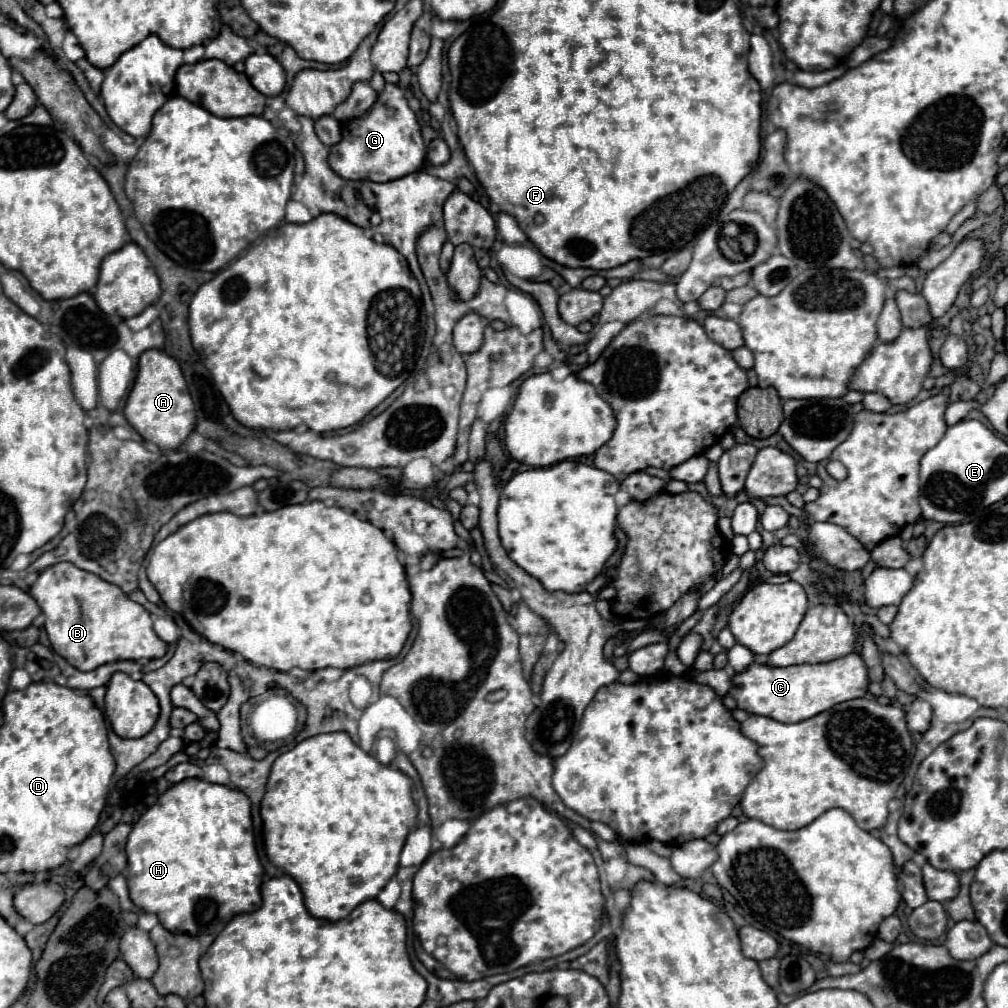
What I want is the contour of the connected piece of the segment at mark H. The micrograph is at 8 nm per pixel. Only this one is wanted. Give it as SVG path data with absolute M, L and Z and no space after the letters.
M184 779L172 785L134 825L128 835L126 855L126 879L132 903L144 913L156 915L172 933L218 935L234 915L256 911L262 905L260 883L264 869L260 859L256 863L250 799L238 789L208 783L204 779Z

